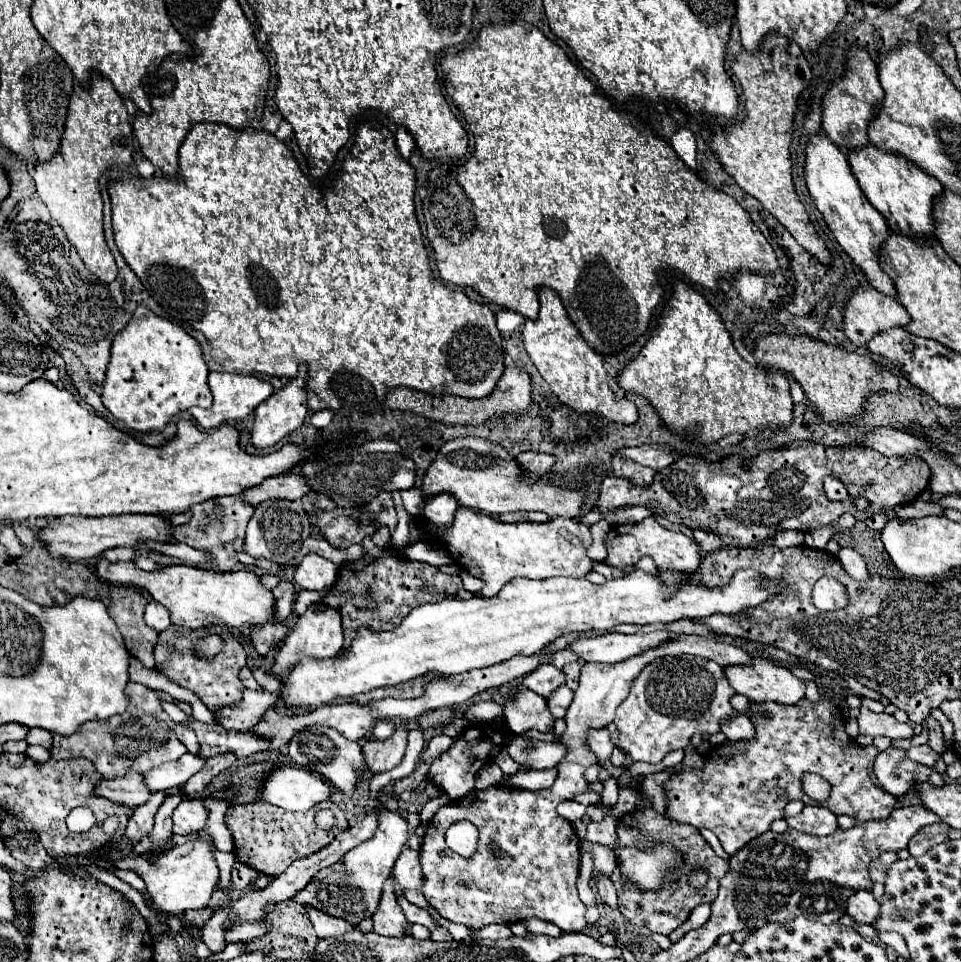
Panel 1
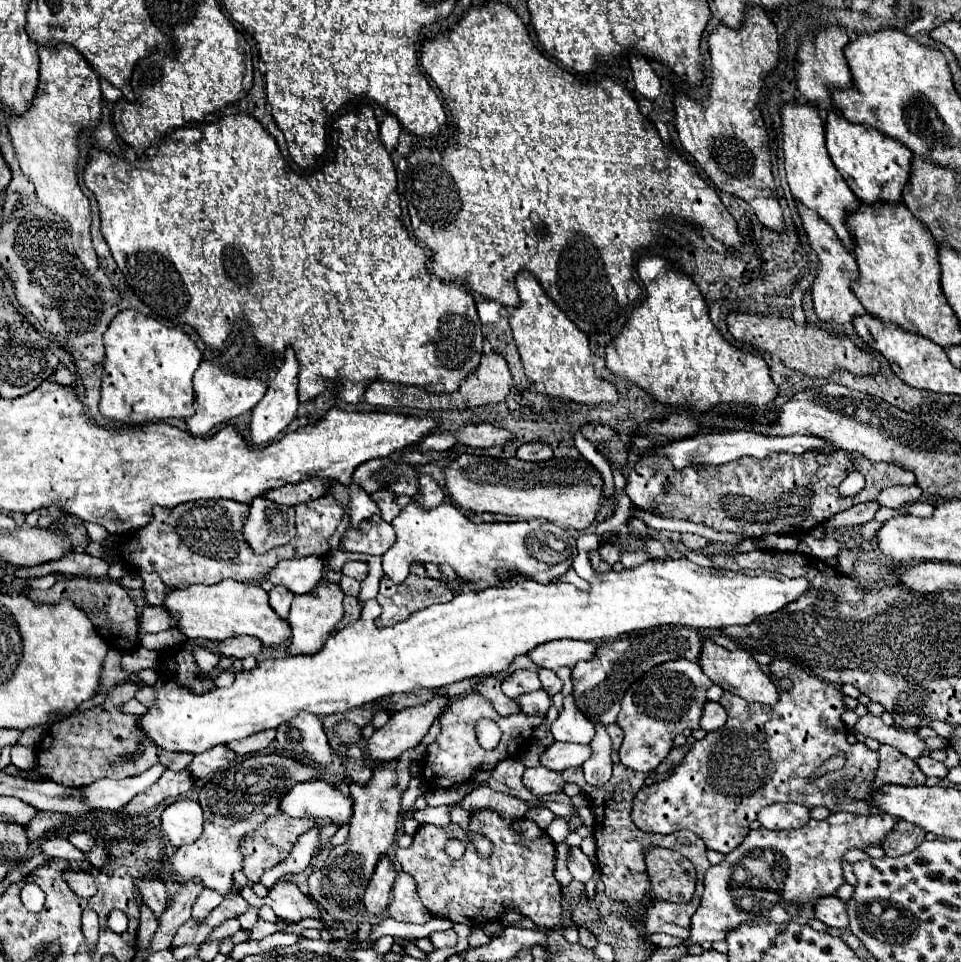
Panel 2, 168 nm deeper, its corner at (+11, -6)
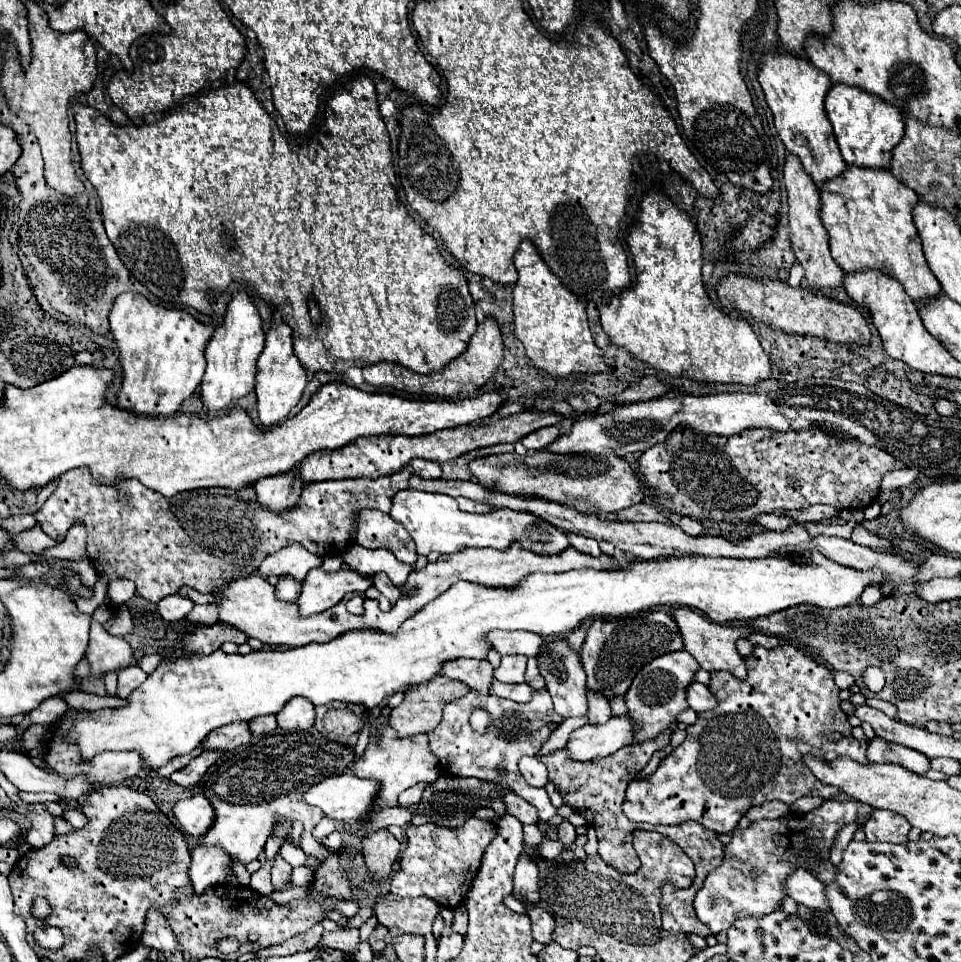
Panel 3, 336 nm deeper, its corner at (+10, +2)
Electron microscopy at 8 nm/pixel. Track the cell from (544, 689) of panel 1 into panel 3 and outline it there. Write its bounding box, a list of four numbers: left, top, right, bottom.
[495,656,527,684]

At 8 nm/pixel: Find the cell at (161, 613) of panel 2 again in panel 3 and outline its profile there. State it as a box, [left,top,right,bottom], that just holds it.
[157,594,195,622]

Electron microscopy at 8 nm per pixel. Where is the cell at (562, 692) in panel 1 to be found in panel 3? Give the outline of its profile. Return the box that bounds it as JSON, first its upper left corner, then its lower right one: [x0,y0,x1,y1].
[493,680,533,702]

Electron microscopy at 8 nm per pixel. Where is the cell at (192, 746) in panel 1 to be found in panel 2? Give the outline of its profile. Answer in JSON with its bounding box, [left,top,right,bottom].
[160,752,192,770]

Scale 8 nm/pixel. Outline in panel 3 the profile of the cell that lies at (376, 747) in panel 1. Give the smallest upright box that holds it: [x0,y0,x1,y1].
[389,676,469,738]

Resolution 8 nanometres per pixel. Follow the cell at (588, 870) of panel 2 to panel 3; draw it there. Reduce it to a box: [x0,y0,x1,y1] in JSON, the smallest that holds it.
[557,820,577,852]

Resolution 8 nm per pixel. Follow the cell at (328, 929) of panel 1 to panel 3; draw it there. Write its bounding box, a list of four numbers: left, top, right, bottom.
[271,856,295,890]

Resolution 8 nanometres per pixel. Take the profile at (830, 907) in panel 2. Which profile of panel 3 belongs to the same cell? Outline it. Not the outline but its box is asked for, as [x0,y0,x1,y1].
[787,868,831,912]

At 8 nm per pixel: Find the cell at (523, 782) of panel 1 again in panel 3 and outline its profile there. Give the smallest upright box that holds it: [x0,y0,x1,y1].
[519,756,549,786]

